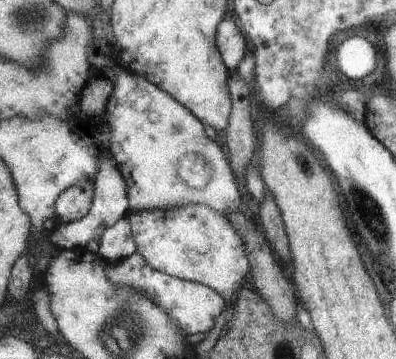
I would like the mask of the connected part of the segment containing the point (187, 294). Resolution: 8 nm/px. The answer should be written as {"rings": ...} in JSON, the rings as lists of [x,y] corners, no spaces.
{"rings":[[[136,253],[122,262],[116,262],[116,264],[106,262],[106,270],[108,270],[110,280],[116,286],[132,286],[138,292],[142,292],[148,300],[156,302],[180,326],[180,330],[184,334],[208,332],[214,326],[220,312],[225,310],[224,298],[214,292],[209,285],[170,276],[158,269],[150,268],[148,261],[140,253]]]}

